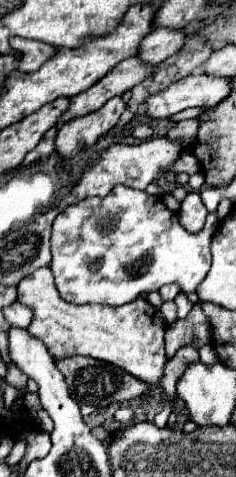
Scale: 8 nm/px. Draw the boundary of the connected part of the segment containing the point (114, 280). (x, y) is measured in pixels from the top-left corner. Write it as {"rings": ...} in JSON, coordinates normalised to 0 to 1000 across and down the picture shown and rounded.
{"rings":[[[492,388],[475,396],[475,405],[458,405],[449,413],[373,413],[322,430],[297,430],[280,434],[229,463],[229,480],[220,480],[220,551],[212,551],[212,564],[229,572],[229,585],[237,585],[237,606],[254,614],[254,623],[288,635],[424,635],[424,639],[475,639],[475,644],[500,644],[500,639],[534,639],[551,631],[568,631],[593,614],[636,614],[636,610],[669,610],[686,597],[703,593],[754,593],[771,602],[780,614],[814,614],[831,610],[831,602],[864,589],[864,577],[881,572],[881,560],[890,560],[890,501],[915,484],[915,468],[924,468],[924,455],[915,447],[890,447],[881,459],[873,459],[873,472],[856,484],[839,488],[797,488],[763,468],[754,468],[754,455],[746,447],[729,447],[669,413],[644,413],[627,409],[619,400],[585,400],[585,396],[542,396],[525,388]]]}

